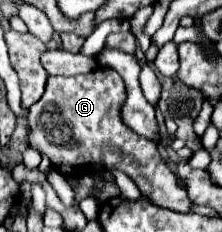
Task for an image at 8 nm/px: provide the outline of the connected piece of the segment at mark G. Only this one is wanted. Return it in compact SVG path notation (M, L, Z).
M98 67L86 75L76 77L48 77L46 91L40 101L28 109L32 127L30 145L50 157L54 169L68 177L82 177L86 173L102 173L118 169L126 173L142 193L152 193L154 205L186 213L190 209L188 195L178 187L174 173L162 161L158 147L128 129L122 121L122 105L126 101L124 79L106 67Z

